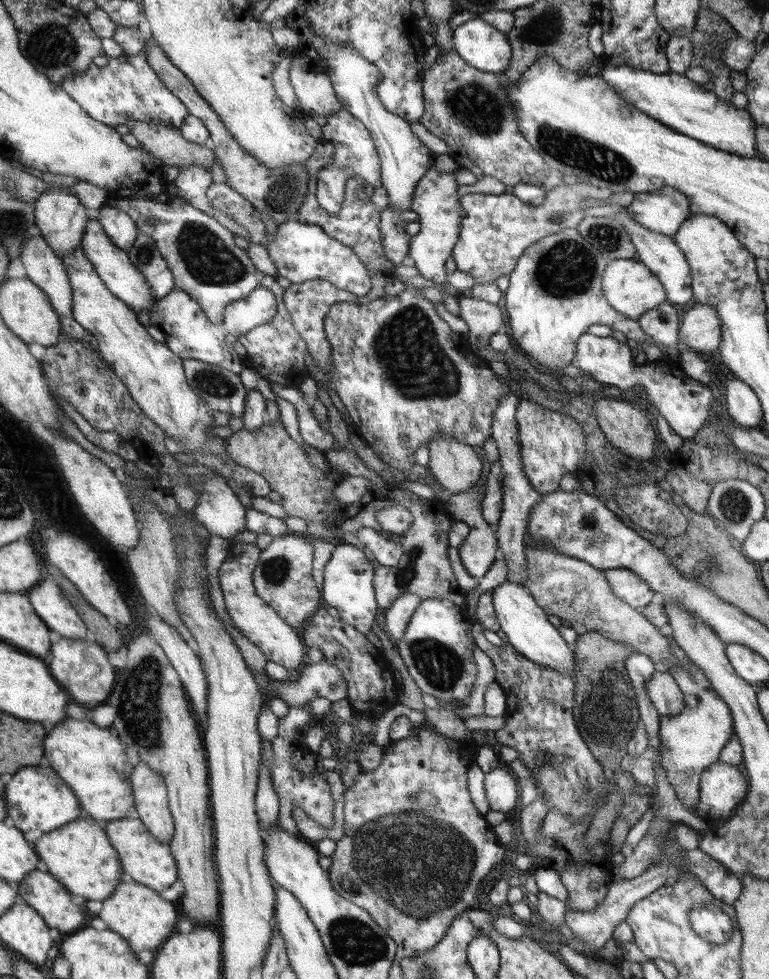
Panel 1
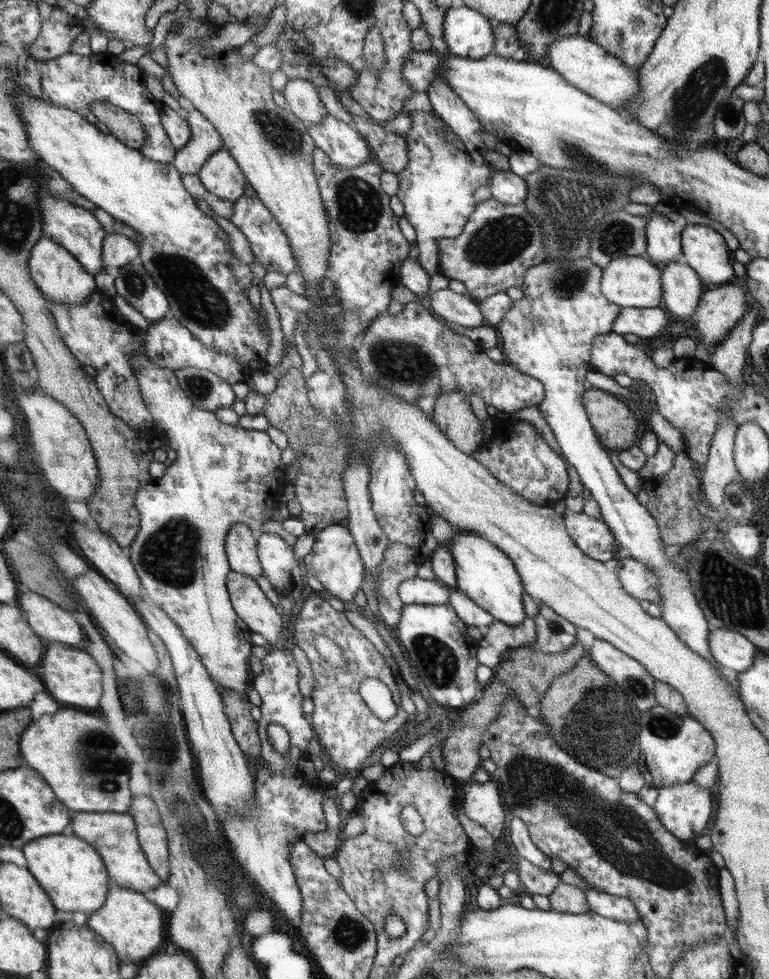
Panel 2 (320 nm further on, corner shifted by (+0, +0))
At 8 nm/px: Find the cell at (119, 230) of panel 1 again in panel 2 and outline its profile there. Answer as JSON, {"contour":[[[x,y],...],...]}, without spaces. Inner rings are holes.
{"contour":[[[108,234],[103,240],[103,266],[118,268],[132,263],[139,256],[139,245],[131,237]]]}

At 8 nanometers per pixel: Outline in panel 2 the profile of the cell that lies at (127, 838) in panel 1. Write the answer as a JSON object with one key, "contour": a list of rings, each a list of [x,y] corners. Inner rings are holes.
{"contour":[[[78,812],[72,818],[72,832],[74,832],[74,836],[87,841],[96,849],[96,852],[99,852],[113,883],[122,888],[145,894],[164,882],[155,873],[155,869],[148,864],[143,847],[138,844],[139,838],[136,838],[137,830],[134,830],[135,820],[132,820],[132,817],[129,813]]]}

